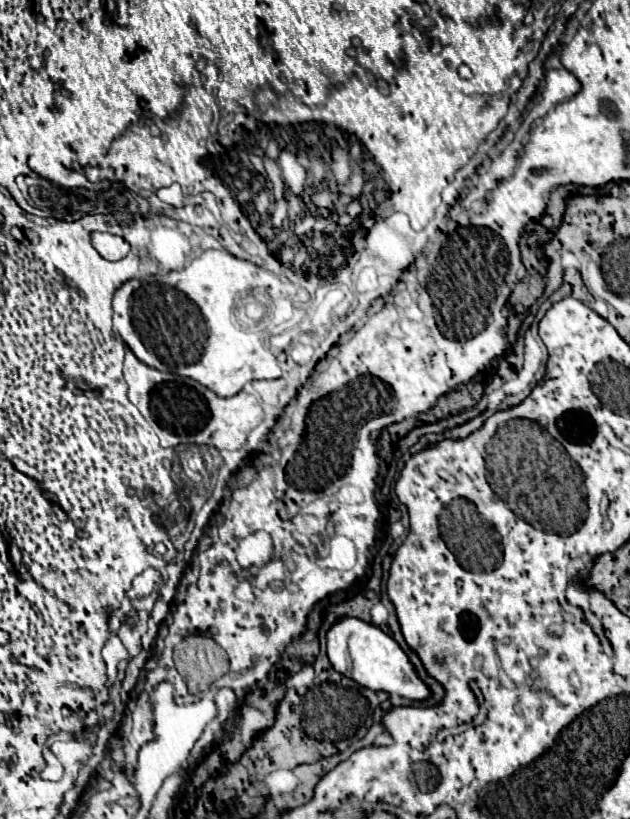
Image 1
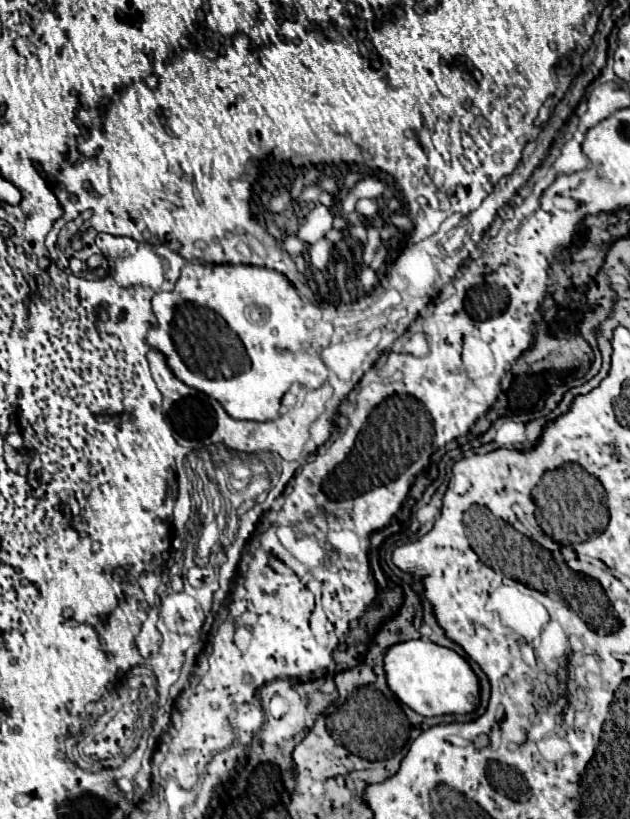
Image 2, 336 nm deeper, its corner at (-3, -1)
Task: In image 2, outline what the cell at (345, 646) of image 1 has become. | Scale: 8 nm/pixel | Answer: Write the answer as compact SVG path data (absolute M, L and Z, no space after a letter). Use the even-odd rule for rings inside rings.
M427 639L401 641L387 647L385 675L389 689L397 699L409 705L423 717L435 715L465 715L479 703L479 679L471 671L469 663L451 649L435 645Z

